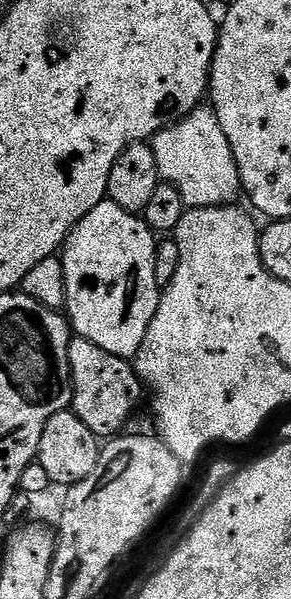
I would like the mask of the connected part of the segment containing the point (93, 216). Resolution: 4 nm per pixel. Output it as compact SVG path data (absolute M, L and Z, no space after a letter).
M109 199L74 225L60 250L66 284L65 316L77 336L117 357L137 358L158 310L156 234L139 214L124 211Z

